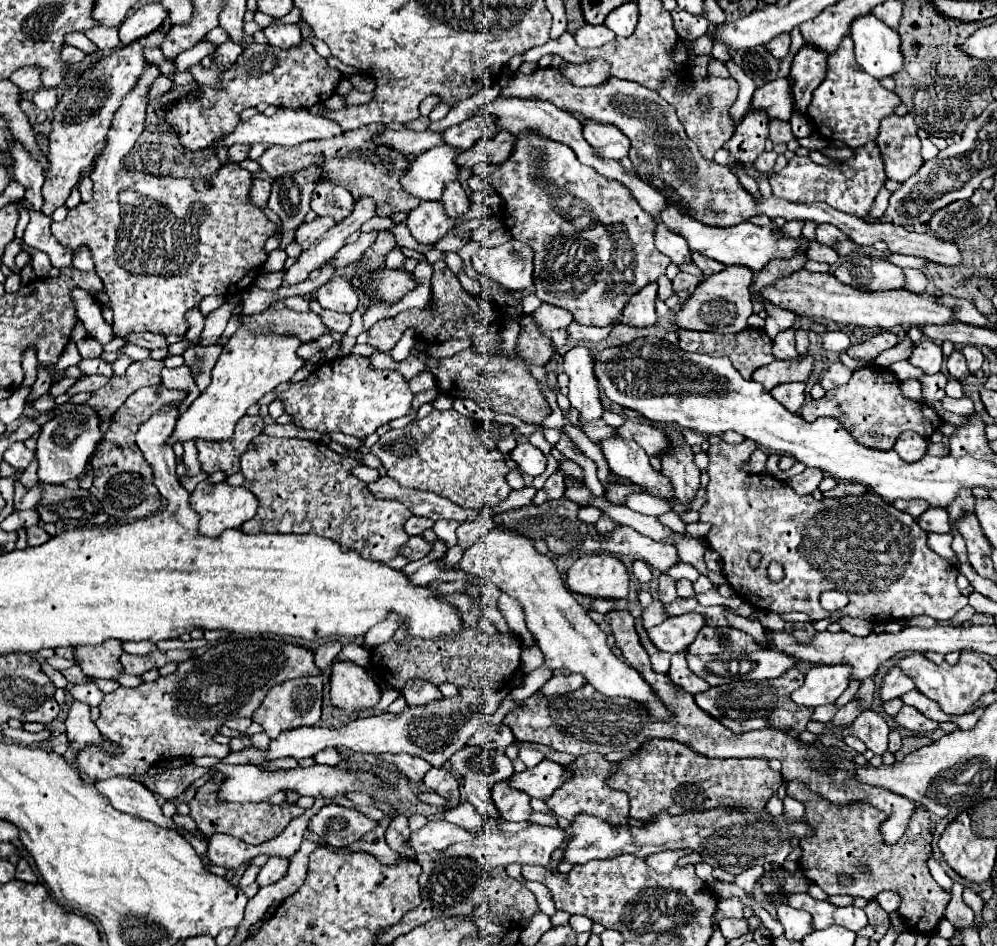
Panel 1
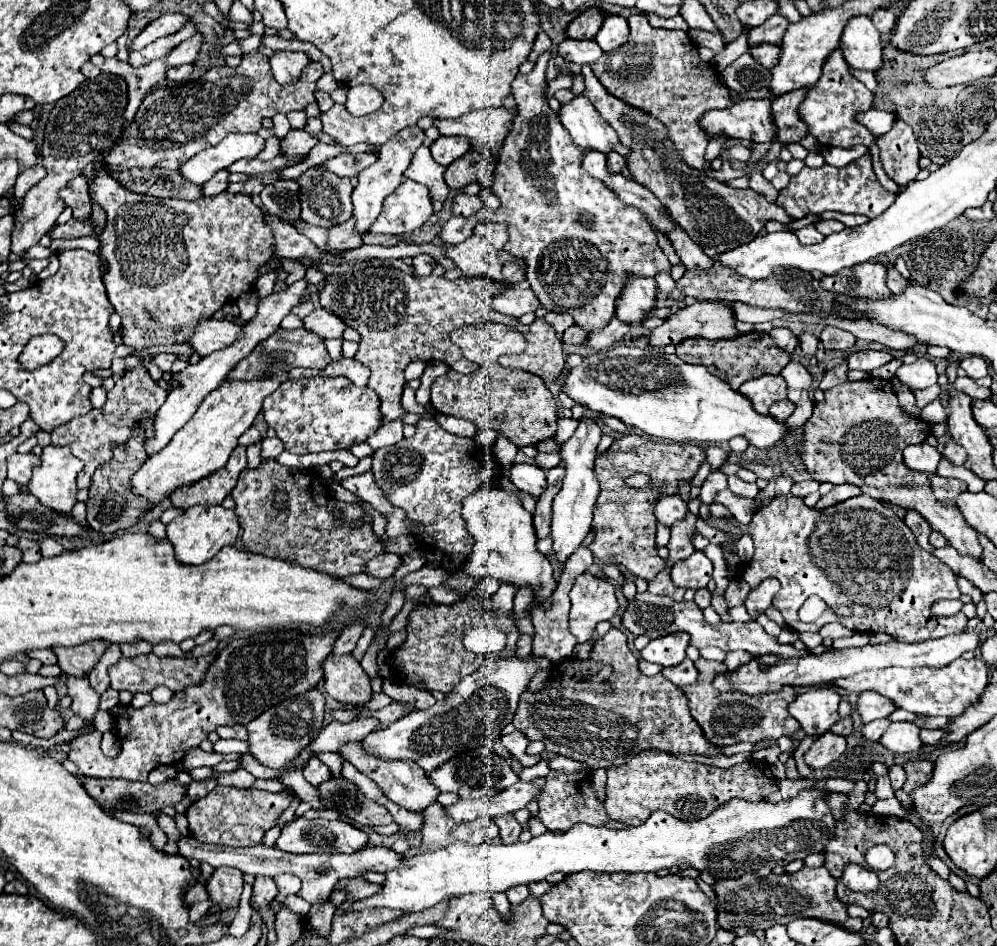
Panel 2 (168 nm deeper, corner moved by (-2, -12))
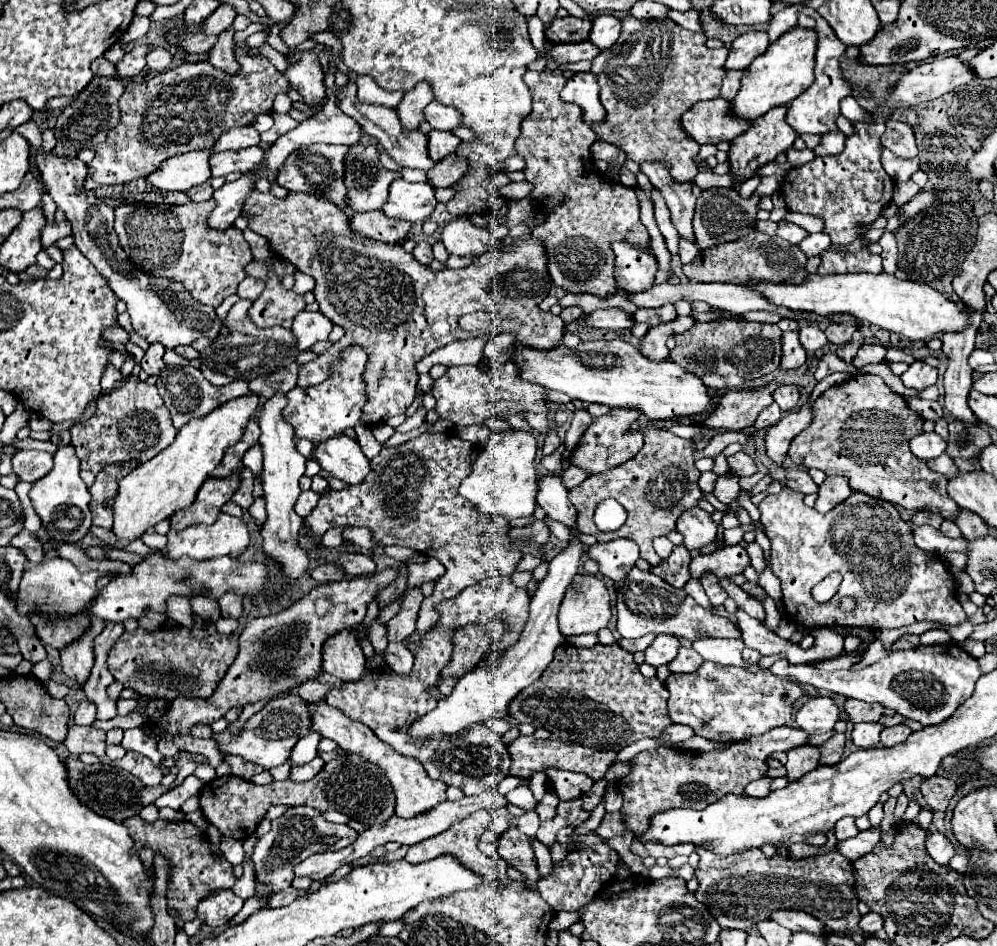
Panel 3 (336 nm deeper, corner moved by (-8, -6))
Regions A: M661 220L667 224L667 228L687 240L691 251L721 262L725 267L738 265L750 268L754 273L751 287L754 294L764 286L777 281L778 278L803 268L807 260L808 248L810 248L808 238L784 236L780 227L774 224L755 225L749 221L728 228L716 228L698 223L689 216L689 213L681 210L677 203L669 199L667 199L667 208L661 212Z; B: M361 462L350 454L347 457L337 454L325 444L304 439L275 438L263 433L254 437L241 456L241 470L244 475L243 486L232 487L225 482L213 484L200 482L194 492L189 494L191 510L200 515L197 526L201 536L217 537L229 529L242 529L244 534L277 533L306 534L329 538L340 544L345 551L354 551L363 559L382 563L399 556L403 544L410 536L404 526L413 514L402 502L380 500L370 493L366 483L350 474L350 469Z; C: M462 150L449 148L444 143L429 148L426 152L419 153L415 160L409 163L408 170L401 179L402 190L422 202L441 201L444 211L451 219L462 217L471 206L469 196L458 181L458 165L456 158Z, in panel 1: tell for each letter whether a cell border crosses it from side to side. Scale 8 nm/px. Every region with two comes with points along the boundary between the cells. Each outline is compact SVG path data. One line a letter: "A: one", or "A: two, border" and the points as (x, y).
A: two, border (805, 255), (797, 252), (789, 259), (773, 259), (754, 274)
B: two, border (242, 487), (245, 487), (256, 498), (257, 508), (255, 514), (241, 528)
C: two, border (457, 179), (452, 179), (443, 187), (439, 200)

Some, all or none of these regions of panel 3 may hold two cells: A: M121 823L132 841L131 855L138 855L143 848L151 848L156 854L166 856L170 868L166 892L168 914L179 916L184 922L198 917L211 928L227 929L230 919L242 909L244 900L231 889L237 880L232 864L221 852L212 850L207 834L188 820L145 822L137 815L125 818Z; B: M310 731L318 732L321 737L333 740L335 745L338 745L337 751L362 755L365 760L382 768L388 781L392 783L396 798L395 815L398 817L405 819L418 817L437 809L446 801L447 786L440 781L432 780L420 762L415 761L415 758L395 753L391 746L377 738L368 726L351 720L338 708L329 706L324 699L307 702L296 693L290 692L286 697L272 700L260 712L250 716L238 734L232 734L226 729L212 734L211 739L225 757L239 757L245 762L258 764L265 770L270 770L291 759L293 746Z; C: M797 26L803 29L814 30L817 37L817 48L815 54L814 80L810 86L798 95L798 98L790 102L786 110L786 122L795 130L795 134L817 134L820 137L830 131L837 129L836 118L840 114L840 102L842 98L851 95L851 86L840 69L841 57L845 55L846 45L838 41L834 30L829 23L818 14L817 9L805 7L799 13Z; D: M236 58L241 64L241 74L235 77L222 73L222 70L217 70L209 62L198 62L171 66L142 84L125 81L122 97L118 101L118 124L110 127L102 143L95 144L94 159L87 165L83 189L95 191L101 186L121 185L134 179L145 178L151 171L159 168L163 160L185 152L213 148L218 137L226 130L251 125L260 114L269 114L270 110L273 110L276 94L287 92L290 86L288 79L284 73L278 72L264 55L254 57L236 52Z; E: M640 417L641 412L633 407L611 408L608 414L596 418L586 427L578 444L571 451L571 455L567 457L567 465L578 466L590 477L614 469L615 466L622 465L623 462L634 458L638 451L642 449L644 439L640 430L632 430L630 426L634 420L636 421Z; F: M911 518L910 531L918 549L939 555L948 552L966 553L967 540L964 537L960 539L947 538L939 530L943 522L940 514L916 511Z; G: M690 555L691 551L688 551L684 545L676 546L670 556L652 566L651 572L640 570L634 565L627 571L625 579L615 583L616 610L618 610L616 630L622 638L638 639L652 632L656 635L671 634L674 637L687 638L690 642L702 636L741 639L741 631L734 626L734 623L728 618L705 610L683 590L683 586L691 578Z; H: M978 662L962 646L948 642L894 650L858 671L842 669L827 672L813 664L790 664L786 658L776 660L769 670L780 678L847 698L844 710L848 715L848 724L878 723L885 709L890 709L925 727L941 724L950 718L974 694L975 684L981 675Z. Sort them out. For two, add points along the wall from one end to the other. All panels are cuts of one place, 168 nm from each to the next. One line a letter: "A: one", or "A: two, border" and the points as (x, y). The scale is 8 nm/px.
A: two, border (230, 889), (220, 889), (203, 899), (196, 906), (197, 916)
B: two, border (308, 702), (306, 709), (309, 712), (309, 728), (311, 730)
C: one
D: one
E: one
F: two, border (911, 523), (927, 524), (938, 529)
G: two, border (651, 572), (655, 573), (663, 581), (667, 581), (671, 585), (682, 589)
H: two, border (848, 699), (854, 698), (874, 702), (880, 704), (884, 709)

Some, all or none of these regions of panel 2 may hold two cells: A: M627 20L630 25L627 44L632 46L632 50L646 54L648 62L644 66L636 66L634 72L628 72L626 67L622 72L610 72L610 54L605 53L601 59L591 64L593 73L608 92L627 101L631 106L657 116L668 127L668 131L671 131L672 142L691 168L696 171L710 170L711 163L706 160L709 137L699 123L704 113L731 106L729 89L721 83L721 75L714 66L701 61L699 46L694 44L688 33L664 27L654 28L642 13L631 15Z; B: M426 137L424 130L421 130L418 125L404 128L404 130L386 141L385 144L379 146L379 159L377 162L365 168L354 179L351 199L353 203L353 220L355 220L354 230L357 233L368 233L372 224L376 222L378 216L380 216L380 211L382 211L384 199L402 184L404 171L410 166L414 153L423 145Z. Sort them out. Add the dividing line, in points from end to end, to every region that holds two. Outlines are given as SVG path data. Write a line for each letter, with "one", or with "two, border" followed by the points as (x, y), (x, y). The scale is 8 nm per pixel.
A: one
B: one

